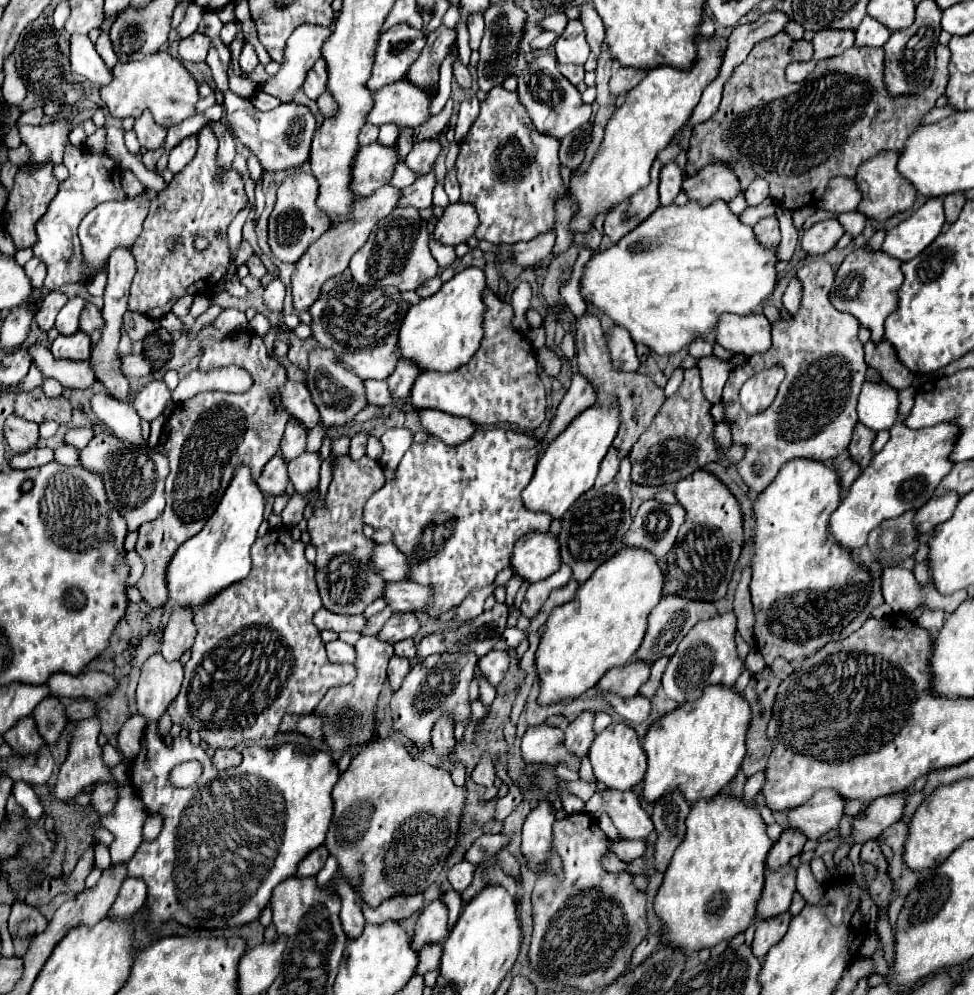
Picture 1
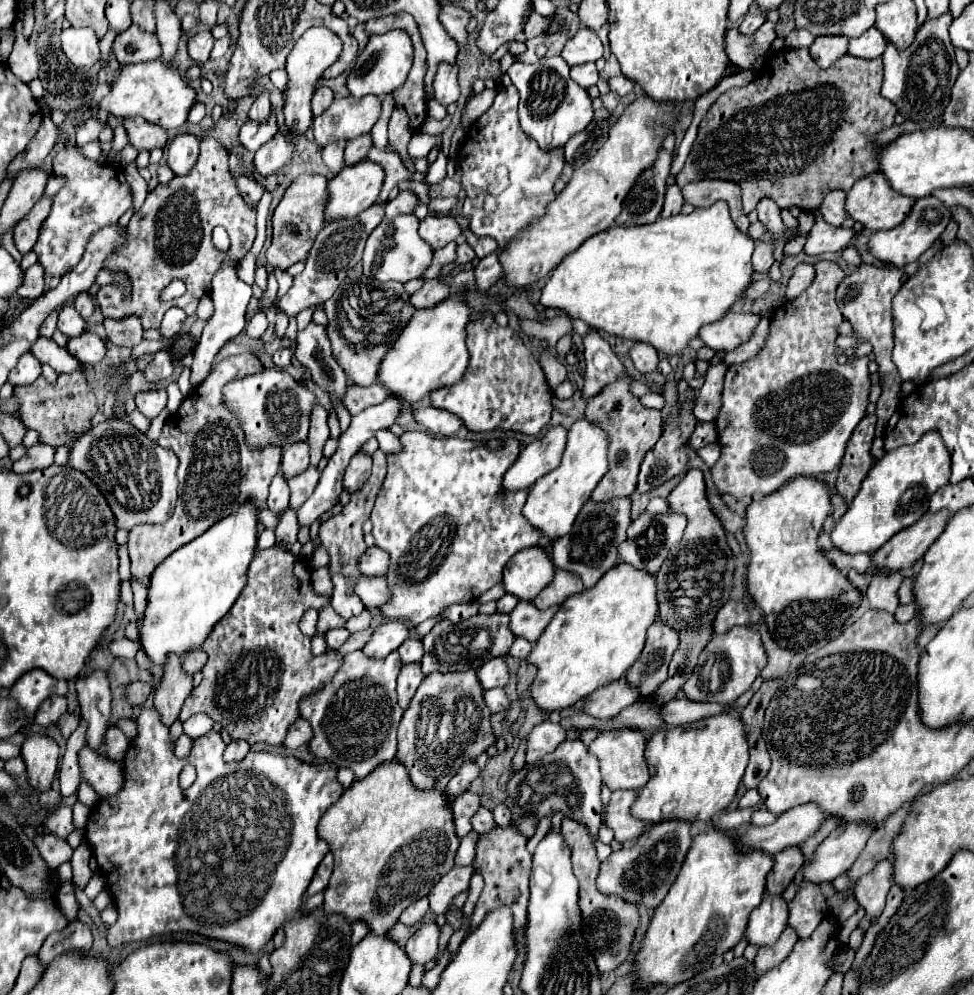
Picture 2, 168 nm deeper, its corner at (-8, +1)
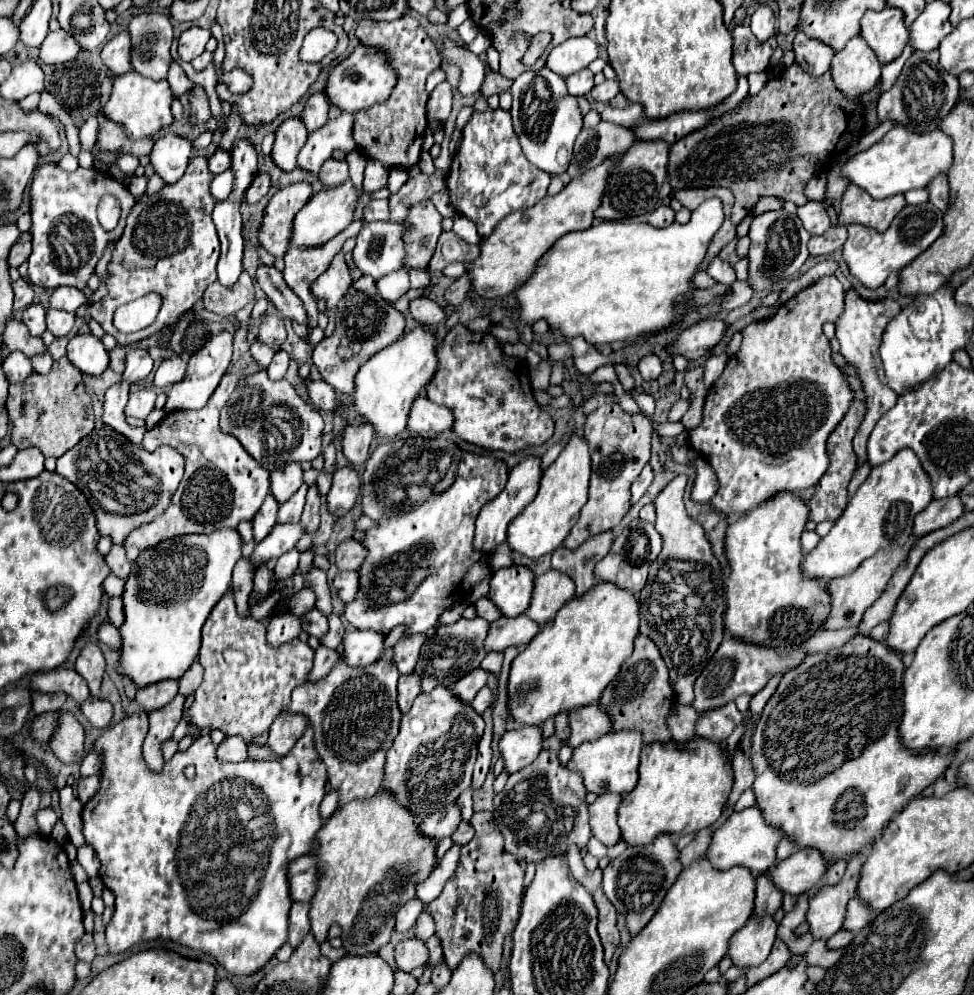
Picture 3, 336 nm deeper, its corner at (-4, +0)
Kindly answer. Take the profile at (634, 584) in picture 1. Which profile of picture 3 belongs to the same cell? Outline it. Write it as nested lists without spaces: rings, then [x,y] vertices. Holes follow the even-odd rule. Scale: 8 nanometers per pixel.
[[[600,582],[582,598],[572,598],[514,658],[508,676],[508,712],[524,726],[540,726],[546,718],[598,702],[604,686],[632,654],[638,634],[638,600],[610,582]]]

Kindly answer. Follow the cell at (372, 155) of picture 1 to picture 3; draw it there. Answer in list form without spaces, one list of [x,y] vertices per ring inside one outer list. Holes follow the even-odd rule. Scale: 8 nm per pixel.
[[[344,182],[342,186],[336,188],[328,188],[328,190],[320,190],[318,194],[314,194],[306,206],[296,214],[294,224],[292,224],[292,236],[290,236],[290,244],[298,246],[298,248],[318,248],[324,246],[330,238],[334,238],[336,234],[340,234],[354,218],[354,208],[356,208],[356,190],[352,186],[352,182]]]

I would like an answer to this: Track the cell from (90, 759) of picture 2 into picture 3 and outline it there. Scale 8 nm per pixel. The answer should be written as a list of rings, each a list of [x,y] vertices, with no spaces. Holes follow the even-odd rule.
[[[62,710],[58,714],[58,728],[50,738],[50,748],[60,762],[78,762],[84,756],[84,730],[72,714]]]

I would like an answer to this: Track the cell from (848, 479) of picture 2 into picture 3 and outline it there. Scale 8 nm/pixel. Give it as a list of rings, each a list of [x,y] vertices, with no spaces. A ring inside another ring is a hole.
[[[852,400],[852,406],[850,406],[848,412],[844,414],[844,418],[840,420],[840,424],[838,424],[838,426],[832,430],[832,434],[828,436],[830,466],[828,466],[828,470],[824,472],[822,480],[820,480],[818,486],[816,486],[814,496],[812,496],[810,502],[808,502],[808,508],[810,508],[810,516],[808,516],[808,518],[814,520],[816,524],[822,522],[822,520],[832,520],[832,522],[836,522],[836,518],[844,512],[844,508],[846,508],[846,504],[848,504],[848,484],[850,484],[850,480],[852,480],[852,476],[854,476],[854,472],[856,472],[856,466],[858,466],[858,464],[856,464],[858,458],[856,458],[856,454],[854,454],[854,450],[852,450],[852,438],[854,438],[858,426],[860,426],[860,422],[862,422],[864,410],[866,410],[866,406],[864,406],[862,400]]]

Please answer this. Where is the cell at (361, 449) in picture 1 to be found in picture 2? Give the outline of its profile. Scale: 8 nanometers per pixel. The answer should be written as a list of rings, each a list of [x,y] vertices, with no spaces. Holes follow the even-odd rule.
[[[358,451],[348,467],[346,467],[346,473],[344,473],[344,489],[348,489],[350,493],[352,491],[358,491],[370,477],[370,467],[372,467],[372,457],[364,451]]]

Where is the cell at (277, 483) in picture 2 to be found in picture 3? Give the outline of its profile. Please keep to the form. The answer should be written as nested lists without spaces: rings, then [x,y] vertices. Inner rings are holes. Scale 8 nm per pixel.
[[[266,496],[264,504],[260,506],[260,510],[256,512],[254,520],[252,520],[252,530],[254,530],[254,542],[262,542],[266,538],[266,534],[270,534],[270,530],[276,524],[276,512],[278,512],[278,504],[274,502],[274,498]]]

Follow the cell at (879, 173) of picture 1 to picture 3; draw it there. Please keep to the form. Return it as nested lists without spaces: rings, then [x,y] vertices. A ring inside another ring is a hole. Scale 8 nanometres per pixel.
[[[848,186],[842,196],[838,226],[862,224],[882,232],[882,230],[888,230],[890,222],[904,206],[906,206],[906,200],[902,194],[896,194],[884,200],[874,200],[864,190],[858,190],[858,186]]]

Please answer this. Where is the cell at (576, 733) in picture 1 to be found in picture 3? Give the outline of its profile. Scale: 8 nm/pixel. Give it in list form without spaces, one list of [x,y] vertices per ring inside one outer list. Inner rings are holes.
[[[542,750],[530,766],[512,774],[506,782],[506,788],[494,798],[494,822],[504,836],[504,850],[514,854],[518,860],[538,864],[548,856],[566,854],[568,846],[572,844],[584,848],[592,836],[588,824],[588,804],[584,798],[586,798],[586,788],[582,786],[582,778],[578,778],[578,774],[574,774],[572,770],[560,766],[556,752]]]

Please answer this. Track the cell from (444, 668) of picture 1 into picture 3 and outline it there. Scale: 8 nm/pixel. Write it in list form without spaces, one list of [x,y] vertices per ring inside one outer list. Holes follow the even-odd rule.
[[[438,686],[432,692],[422,692],[408,714],[402,716],[400,732],[386,752],[386,768],[382,788],[394,796],[394,800],[410,810],[414,816],[426,818],[452,804],[472,784],[472,770],[478,756],[478,742],[484,732],[484,720],[470,706],[462,706],[448,688]]]

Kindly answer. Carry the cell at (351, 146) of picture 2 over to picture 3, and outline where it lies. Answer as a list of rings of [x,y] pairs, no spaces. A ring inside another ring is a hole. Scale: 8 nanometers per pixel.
[[[334,158],[326,160],[322,170],[318,172],[318,178],[320,178],[324,188],[344,184],[346,178],[348,178],[348,162],[346,160],[334,160]]]

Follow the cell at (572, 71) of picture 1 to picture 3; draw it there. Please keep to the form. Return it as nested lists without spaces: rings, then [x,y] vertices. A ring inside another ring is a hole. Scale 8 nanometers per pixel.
[[[584,68],[584,70],[568,76],[566,86],[572,96],[588,96],[594,86],[594,74],[588,68]]]

